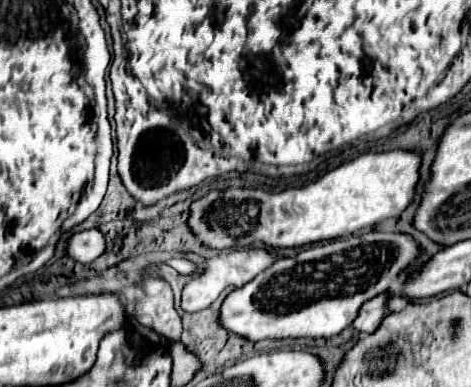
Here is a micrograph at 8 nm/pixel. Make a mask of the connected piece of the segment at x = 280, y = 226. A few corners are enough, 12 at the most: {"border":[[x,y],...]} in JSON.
{"border":[[365,153],[301,189],[209,191],[215,249],[353,235],[415,199],[421,155]]}

